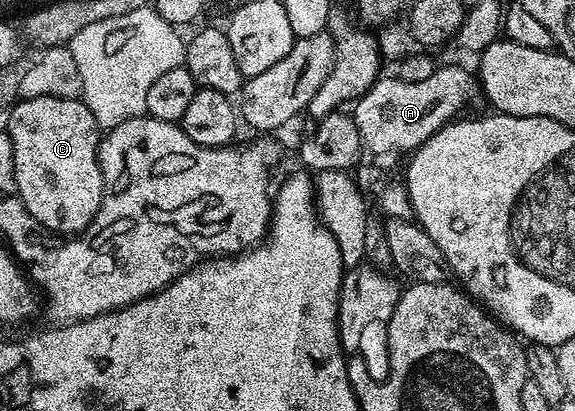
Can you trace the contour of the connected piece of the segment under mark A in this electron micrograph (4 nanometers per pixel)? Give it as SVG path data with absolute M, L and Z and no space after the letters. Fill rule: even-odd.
M441 64L430 75L430 79L422 79L418 83L400 80L399 76L381 76L373 85L354 101L354 116L358 123L358 135L362 139L365 150L372 153L392 153L395 149L408 149L415 151L420 148L426 139L438 132L438 130L453 120L472 101L472 92L477 92L478 81L464 69L459 69L456 65Z

